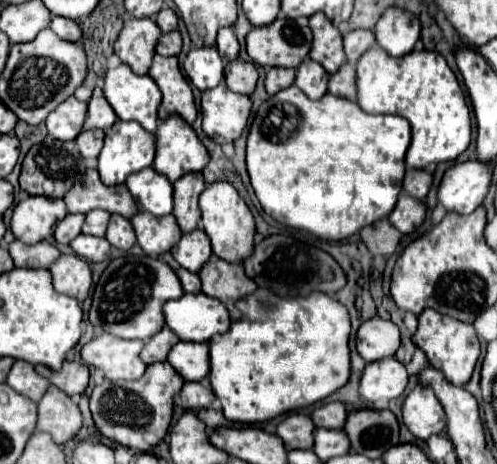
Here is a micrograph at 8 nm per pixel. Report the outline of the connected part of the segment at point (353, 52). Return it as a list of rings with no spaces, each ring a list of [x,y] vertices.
[[[356,29],[344,35],[344,53],[348,63],[356,63],[372,45],[376,45],[374,33],[366,29]]]

